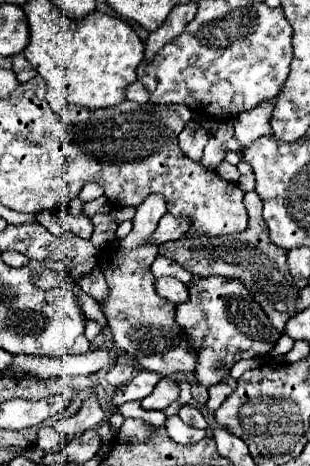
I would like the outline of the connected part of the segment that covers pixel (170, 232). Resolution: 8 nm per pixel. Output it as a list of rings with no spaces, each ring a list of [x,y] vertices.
[[[170,212],[160,220],[154,236],[152,236],[152,242],[156,244],[164,244],[164,242],[170,242],[170,240],[178,240],[182,236],[188,234],[188,220],[180,220],[180,216],[170,216]]]

